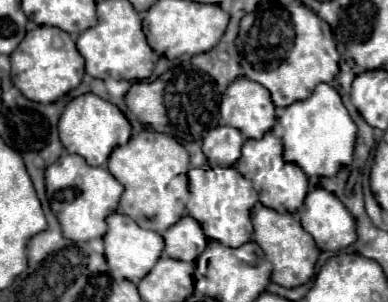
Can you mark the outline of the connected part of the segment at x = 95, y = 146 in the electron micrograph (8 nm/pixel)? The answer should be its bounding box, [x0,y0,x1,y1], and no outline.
[58,94,132,166]

